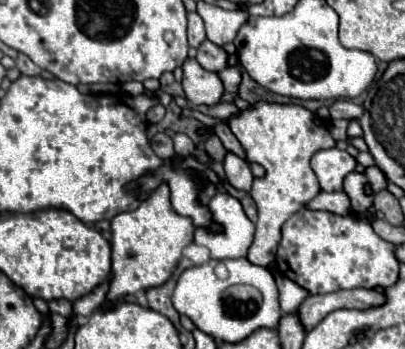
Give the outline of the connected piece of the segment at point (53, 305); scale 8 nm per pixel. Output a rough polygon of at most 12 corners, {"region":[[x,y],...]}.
{"region":[[47,301],[51,313],[73,315],[71,301]]}

